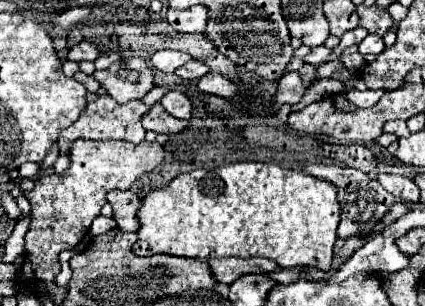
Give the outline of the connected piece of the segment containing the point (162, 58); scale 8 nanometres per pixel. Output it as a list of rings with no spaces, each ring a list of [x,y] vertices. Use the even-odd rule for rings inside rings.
[[[157,51],[153,57],[151,57],[151,63],[155,69],[159,71],[165,71],[165,73],[173,73],[177,67],[185,65],[187,61],[191,61],[193,57],[187,55],[187,53],[181,53],[181,51]]]

